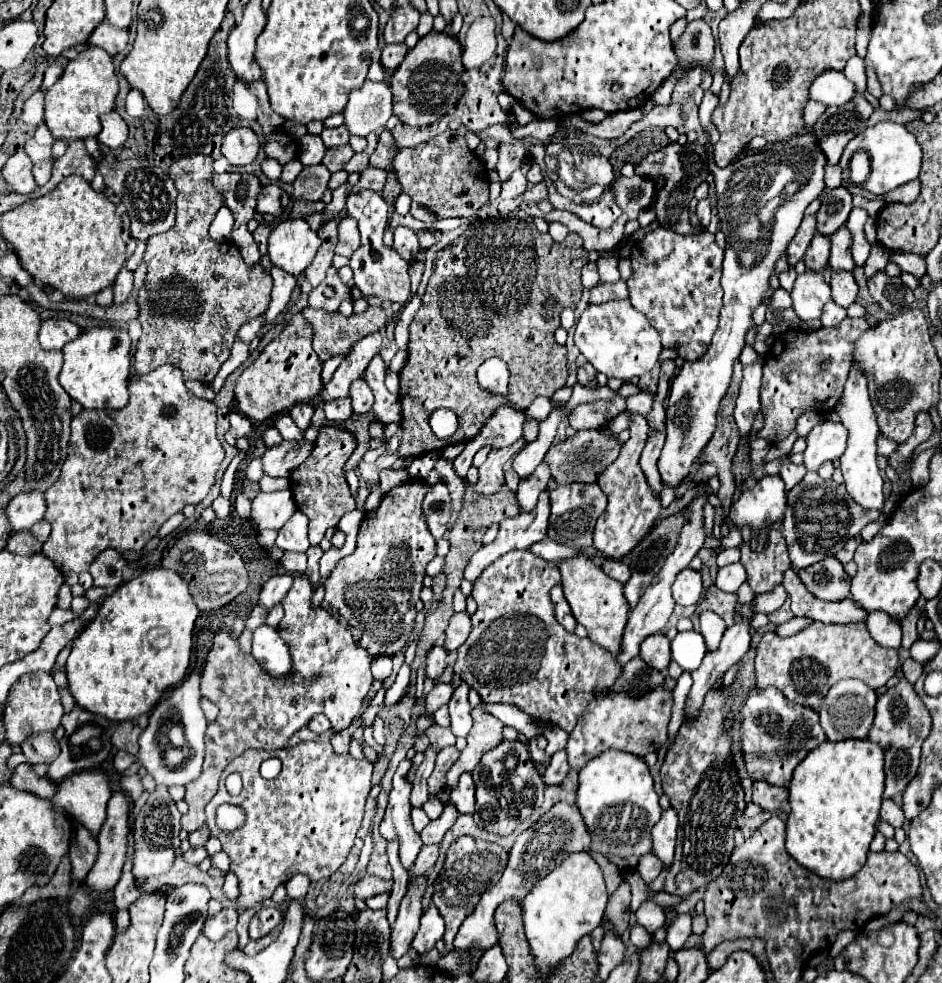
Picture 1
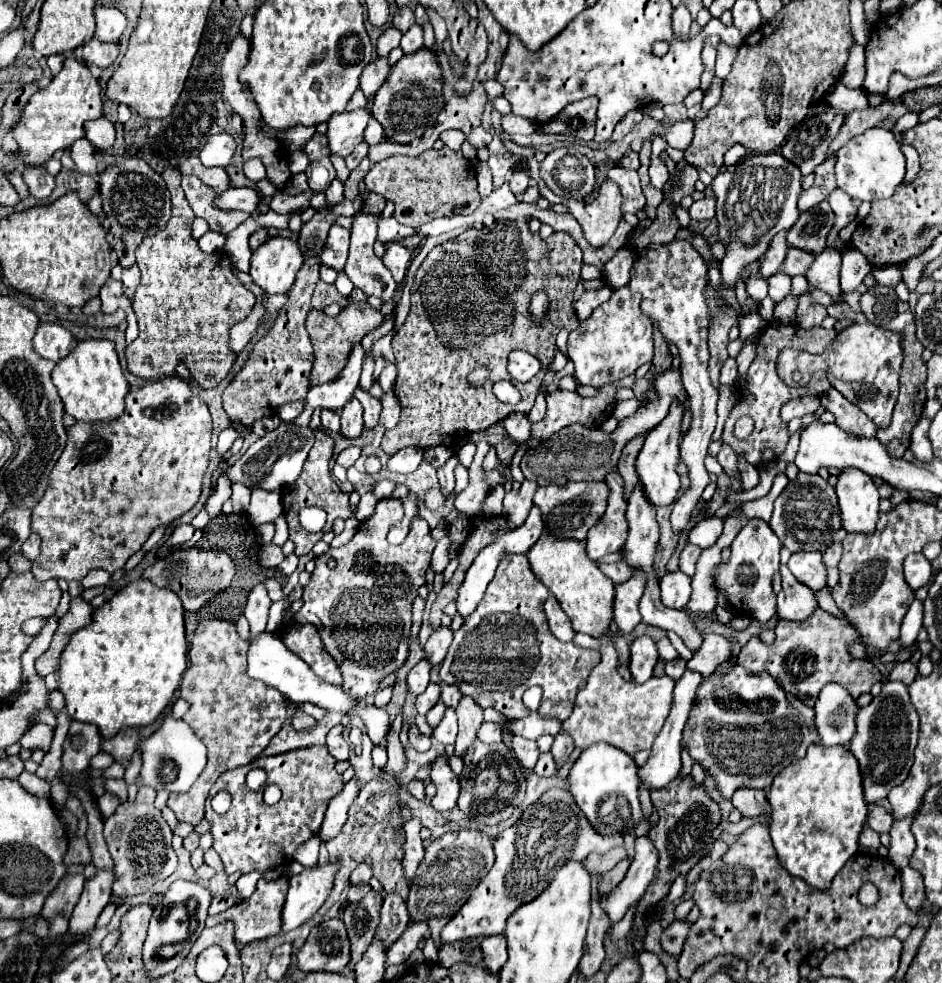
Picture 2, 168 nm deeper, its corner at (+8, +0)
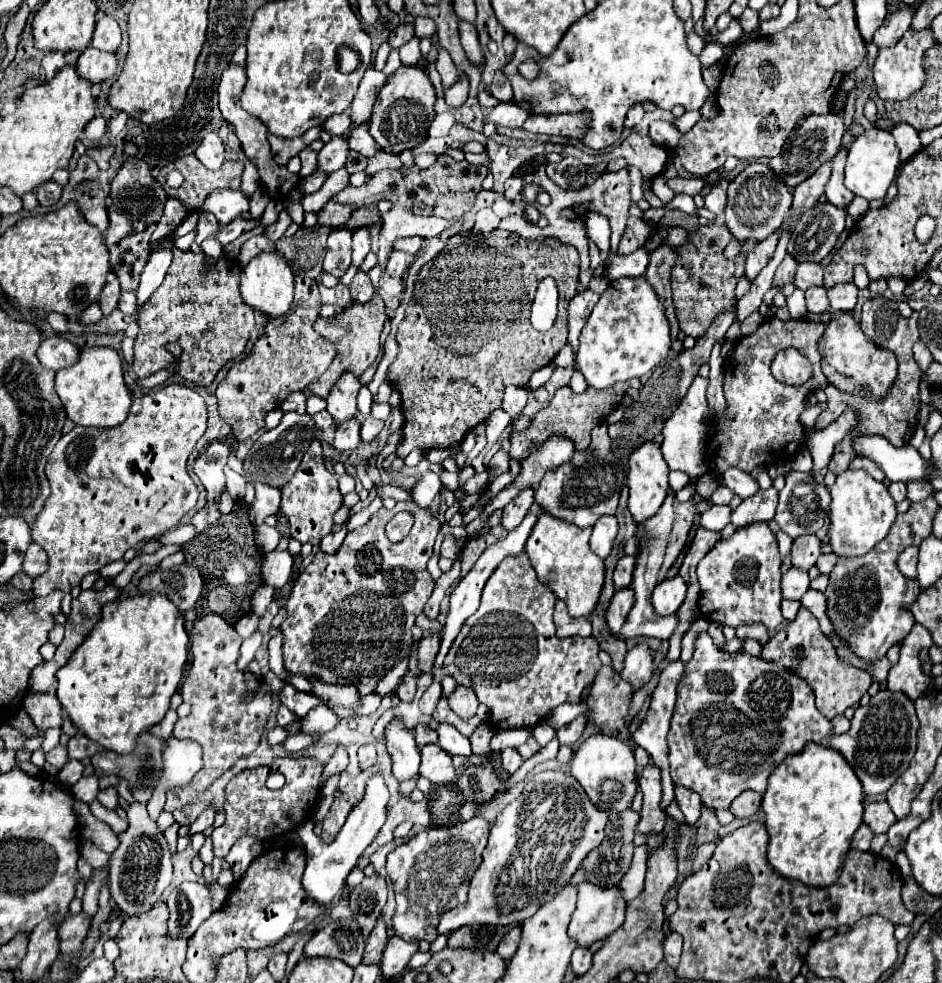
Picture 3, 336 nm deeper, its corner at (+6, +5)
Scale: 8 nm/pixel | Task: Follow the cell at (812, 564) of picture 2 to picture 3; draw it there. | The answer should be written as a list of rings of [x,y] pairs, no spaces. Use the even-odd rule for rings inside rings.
[[[806,535],[806,537],[798,537],[792,543],[792,567],[808,571],[810,567],[816,565],[816,559],[820,557],[820,547],[822,541],[816,535]]]

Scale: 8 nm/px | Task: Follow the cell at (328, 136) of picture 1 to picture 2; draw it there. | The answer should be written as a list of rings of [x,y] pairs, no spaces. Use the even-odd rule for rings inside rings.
[[[316,132],[316,134],[312,136],[312,140],[304,146],[304,152],[308,154],[310,162],[328,156],[328,138],[326,138],[324,134],[318,134],[318,132]]]

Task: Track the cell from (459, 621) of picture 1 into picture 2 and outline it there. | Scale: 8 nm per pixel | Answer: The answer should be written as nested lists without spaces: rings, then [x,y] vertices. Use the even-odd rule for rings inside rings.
[[[436,628],[432,632],[432,636],[428,638],[428,642],[424,644],[424,658],[432,664],[432,666],[438,666],[446,652],[448,652],[448,646],[452,642],[452,630],[450,628]]]

